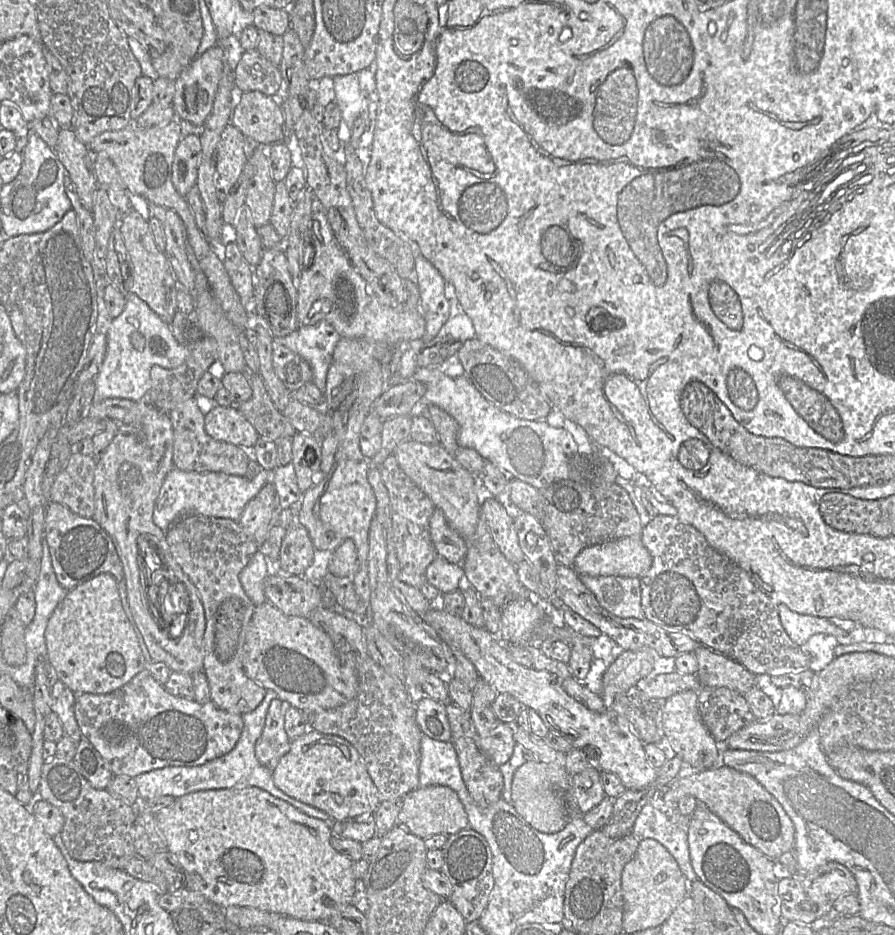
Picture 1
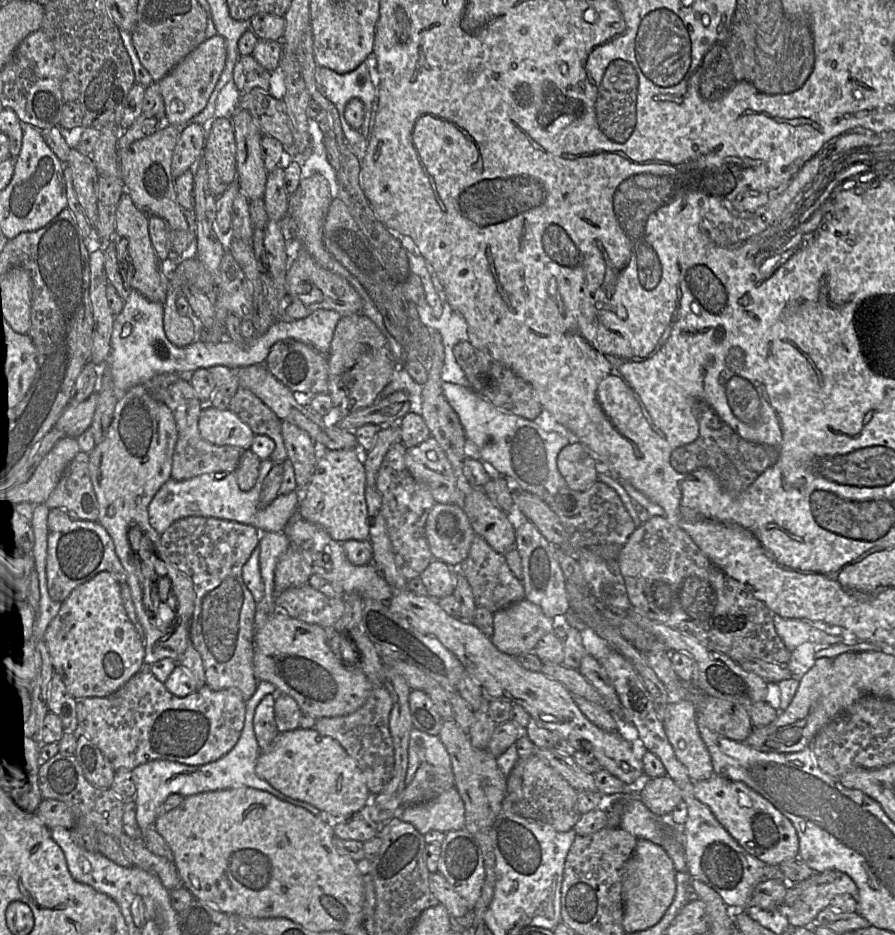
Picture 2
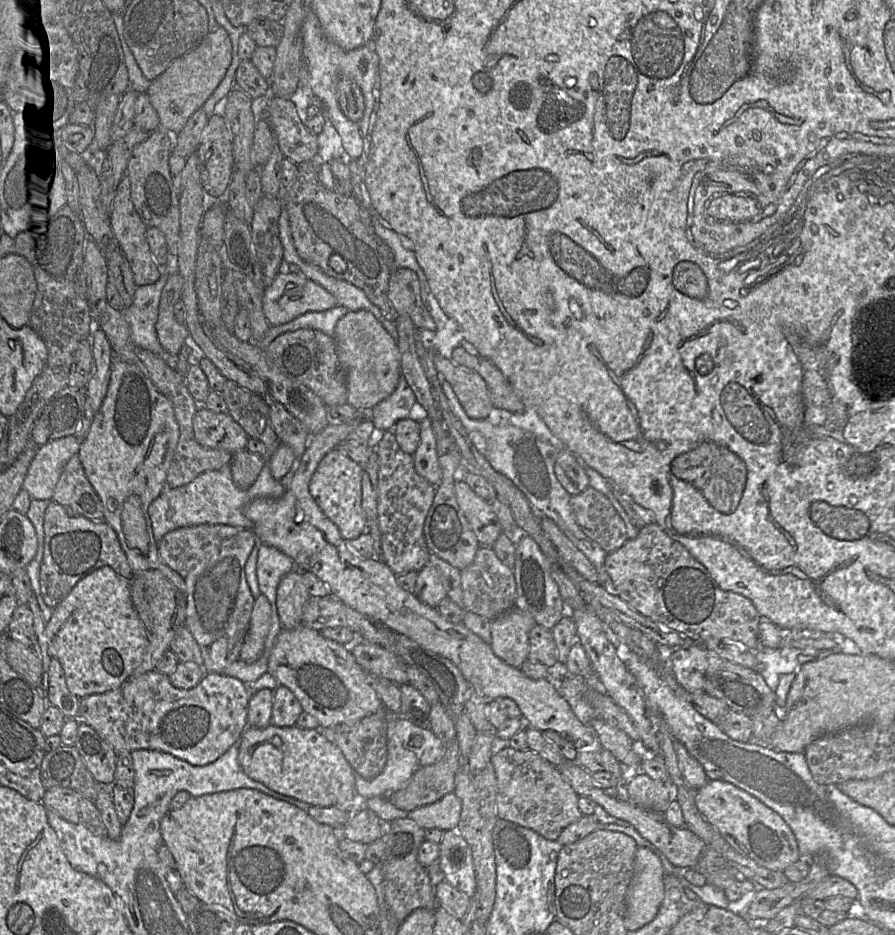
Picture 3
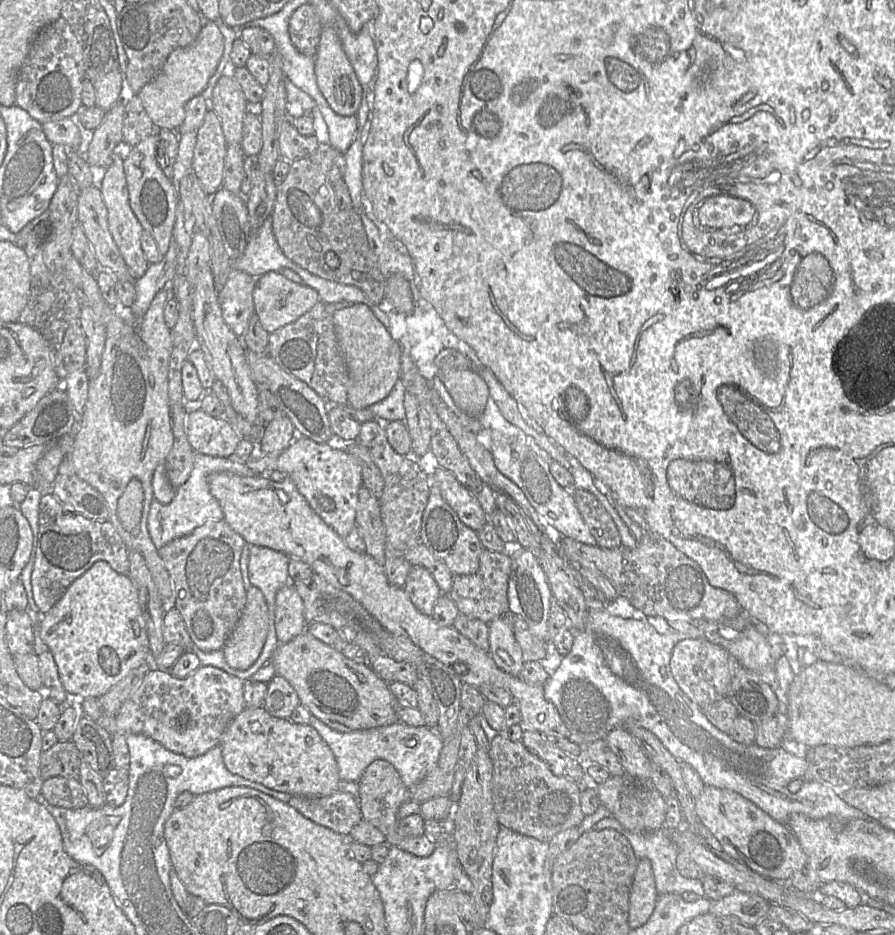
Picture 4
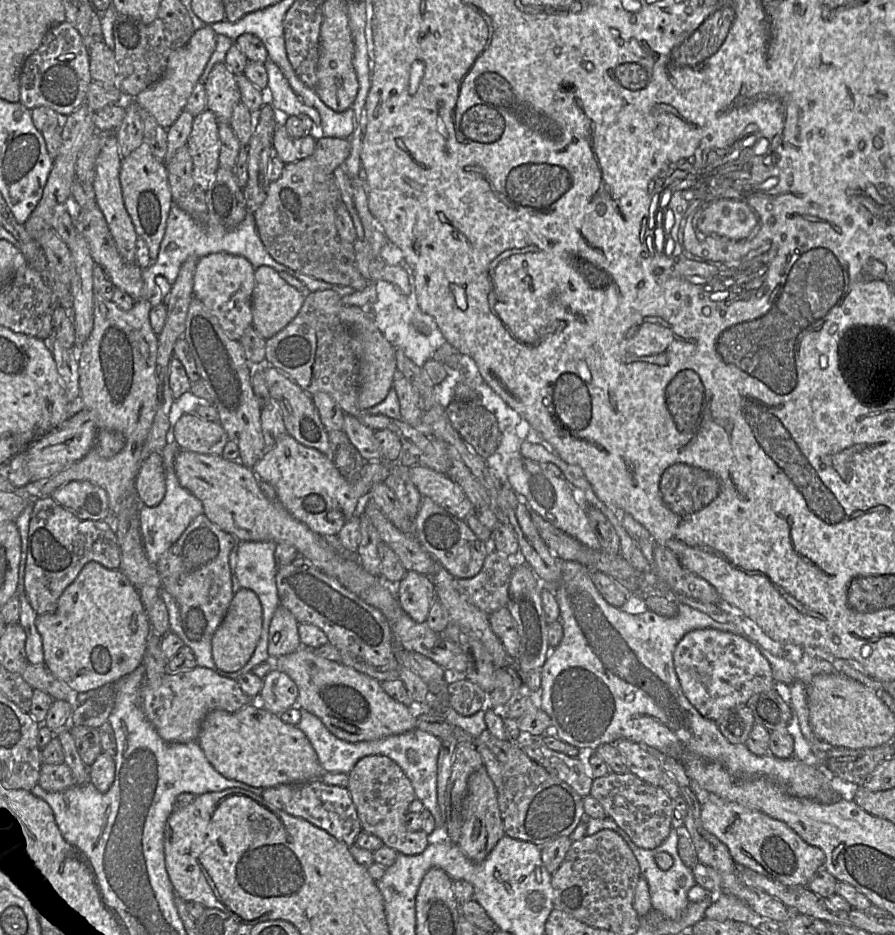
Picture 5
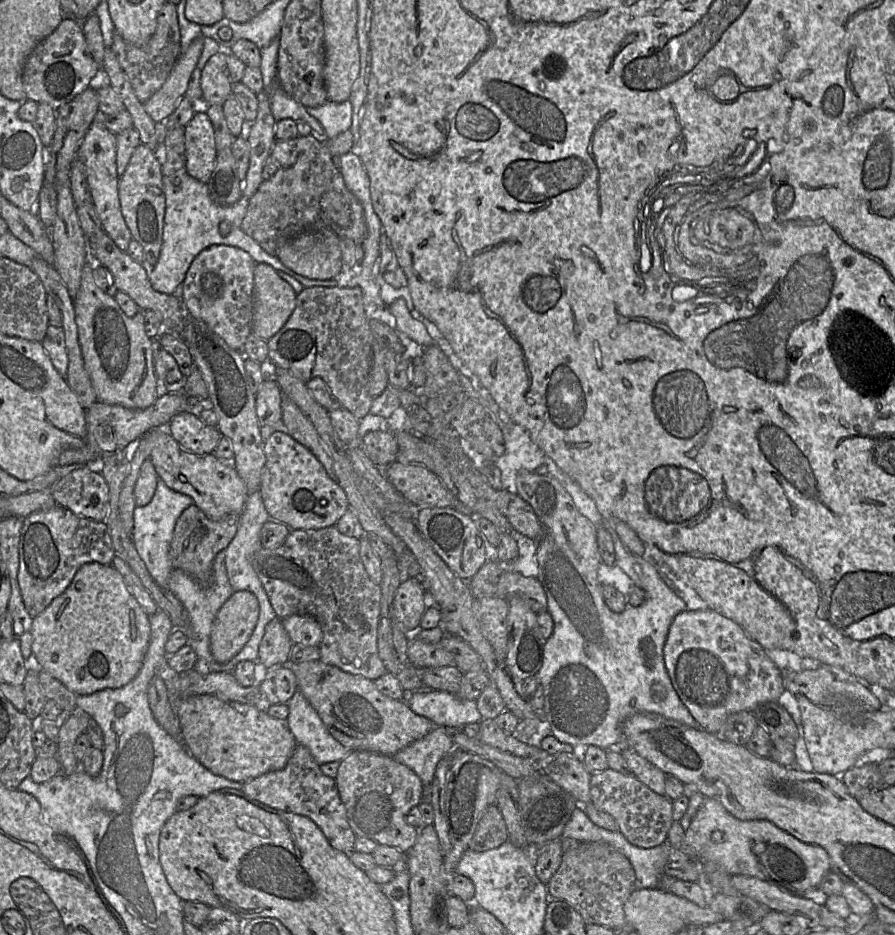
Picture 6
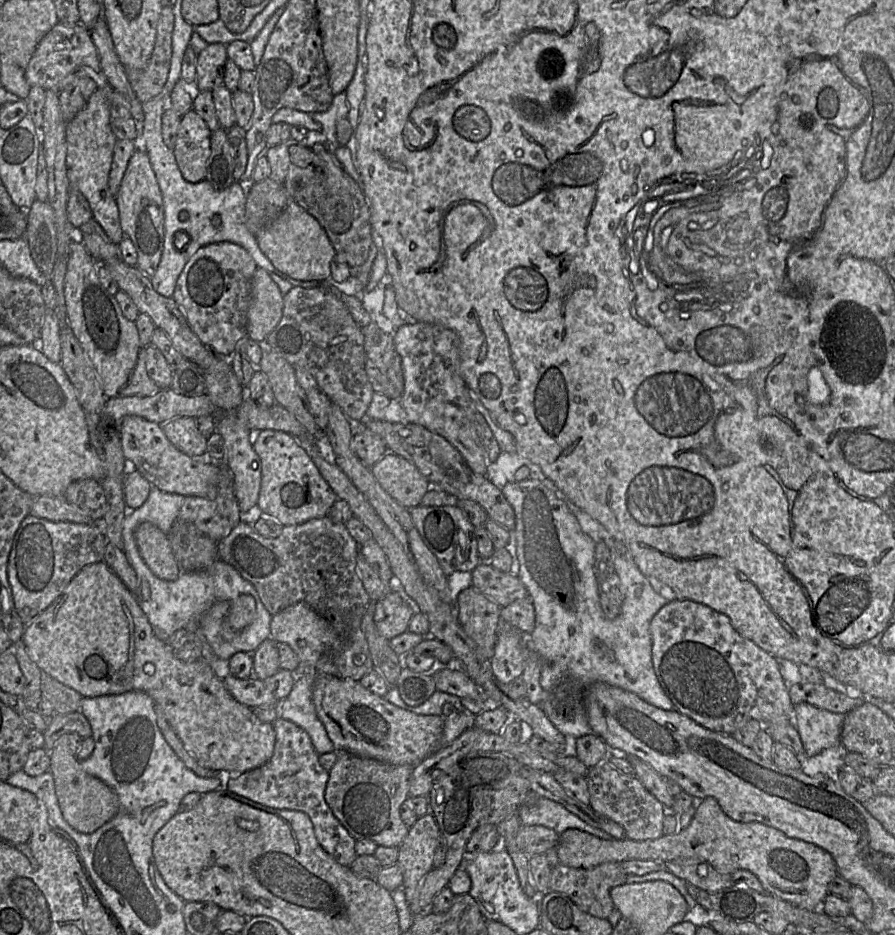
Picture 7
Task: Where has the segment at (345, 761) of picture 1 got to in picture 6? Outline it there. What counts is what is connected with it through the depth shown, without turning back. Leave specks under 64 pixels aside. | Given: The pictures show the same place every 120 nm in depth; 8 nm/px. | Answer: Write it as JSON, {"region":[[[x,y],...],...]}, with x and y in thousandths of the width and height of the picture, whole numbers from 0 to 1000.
{"region":[[[240,743],[211,744],[196,758],[202,794],[238,828],[275,836],[318,820],[332,793],[318,772],[298,764],[296,754],[282,755],[249,749]]]}

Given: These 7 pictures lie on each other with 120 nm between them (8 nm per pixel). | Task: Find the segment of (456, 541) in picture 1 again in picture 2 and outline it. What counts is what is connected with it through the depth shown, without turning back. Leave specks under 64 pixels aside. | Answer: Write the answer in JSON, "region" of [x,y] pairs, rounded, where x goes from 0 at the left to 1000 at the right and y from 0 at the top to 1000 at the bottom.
{"region":[[[486,538],[480,545],[475,573],[485,598],[511,609],[522,597],[531,572],[515,541]]]}

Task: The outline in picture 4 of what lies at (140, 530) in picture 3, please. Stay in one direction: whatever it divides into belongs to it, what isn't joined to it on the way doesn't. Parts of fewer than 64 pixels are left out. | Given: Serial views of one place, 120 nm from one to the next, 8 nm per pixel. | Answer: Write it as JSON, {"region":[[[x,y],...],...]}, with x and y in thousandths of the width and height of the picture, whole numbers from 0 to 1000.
{"region":[[[149,511],[144,514],[132,535],[132,553],[137,564],[149,572],[155,570],[160,544],[160,522],[158,516]]]}

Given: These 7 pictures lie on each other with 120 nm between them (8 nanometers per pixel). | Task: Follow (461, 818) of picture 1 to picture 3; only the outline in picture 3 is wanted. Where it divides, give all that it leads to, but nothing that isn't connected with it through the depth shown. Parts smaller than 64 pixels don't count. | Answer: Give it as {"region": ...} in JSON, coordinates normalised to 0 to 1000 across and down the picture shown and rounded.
{"region":[[[505,847],[492,856],[470,862],[456,868],[456,875],[463,877],[473,887],[488,886],[495,890],[509,888],[515,870],[515,857]]]}

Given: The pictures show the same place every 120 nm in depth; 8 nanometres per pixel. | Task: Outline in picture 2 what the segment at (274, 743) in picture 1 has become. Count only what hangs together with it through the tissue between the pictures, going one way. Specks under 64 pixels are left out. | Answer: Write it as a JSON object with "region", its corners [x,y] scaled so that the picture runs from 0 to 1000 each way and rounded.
{"region":[[[297,743],[288,753],[283,768],[283,778],[292,804],[298,802],[313,784],[306,765],[307,748]]]}

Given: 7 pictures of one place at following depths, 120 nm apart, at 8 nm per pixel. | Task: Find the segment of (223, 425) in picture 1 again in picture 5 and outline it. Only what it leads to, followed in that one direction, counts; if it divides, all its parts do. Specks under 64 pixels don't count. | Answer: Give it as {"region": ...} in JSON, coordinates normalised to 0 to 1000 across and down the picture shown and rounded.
{"region":[[[204,443],[193,457],[192,468],[202,480],[247,488],[256,472],[245,451],[229,449],[221,443]]]}

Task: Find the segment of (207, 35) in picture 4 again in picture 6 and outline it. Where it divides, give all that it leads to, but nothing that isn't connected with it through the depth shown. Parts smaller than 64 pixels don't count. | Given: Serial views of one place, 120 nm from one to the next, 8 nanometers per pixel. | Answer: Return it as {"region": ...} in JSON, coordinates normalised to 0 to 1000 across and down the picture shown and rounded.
{"region":[[[218,41],[199,61],[183,90],[162,109],[163,121],[174,132],[183,130],[207,104],[215,77],[227,53],[227,41]]]}

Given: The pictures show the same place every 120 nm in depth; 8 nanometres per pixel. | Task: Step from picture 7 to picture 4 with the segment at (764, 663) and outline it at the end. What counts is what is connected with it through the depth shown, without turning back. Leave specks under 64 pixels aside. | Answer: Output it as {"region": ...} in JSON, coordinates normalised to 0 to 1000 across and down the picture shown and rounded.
{"region":[[[787,682],[765,683],[751,696],[749,717],[763,741],[781,757],[812,747],[818,727],[827,712],[825,706],[807,691]]]}

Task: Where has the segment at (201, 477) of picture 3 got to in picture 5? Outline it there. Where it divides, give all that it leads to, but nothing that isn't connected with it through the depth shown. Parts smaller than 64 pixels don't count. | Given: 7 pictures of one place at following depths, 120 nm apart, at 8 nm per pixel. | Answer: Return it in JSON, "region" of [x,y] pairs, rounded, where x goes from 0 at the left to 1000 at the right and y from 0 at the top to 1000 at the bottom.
{"region":[[[197,472],[189,473],[180,483],[185,510],[185,527],[182,535],[171,542],[160,541],[156,545],[156,569],[161,588],[166,600],[174,604],[180,595],[196,581],[212,558],[222,550],[228,550],[225,535],[203,521],[194,503],[194,492],[202,479]]]}

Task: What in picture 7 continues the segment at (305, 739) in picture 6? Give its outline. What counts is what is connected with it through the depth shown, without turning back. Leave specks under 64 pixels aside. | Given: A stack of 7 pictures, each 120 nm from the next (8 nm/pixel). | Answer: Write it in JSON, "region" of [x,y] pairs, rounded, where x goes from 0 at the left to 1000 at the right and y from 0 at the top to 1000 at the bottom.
{"region":[[[336,717],[334,723],[328,730],[328,734],[323,741],[323,743],[312,751],[312,767],[323,770],[334,778],[345,786],[349,796],[355,805],[355,807],[369,805],[375,803],[371,793],[365,786],[364,780],[358,769],[354,766],[352,755],[349,749],[350,733],[355,721],[351,717]]]}

